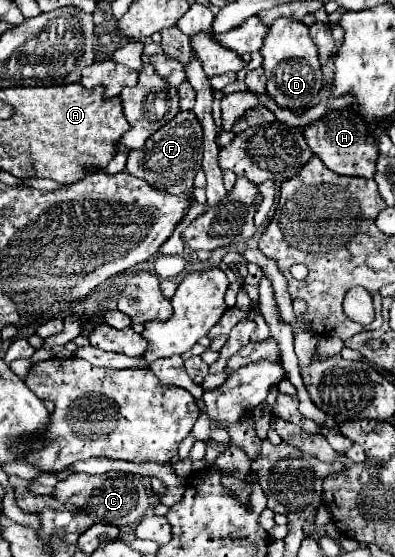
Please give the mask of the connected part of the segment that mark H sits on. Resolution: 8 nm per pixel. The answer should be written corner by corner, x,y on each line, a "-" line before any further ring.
333,110
331,122
325,118
309,124
303,128
303,136
315,156
321,158
321,162
341,176
361,176
361,178
373,178
375,176
375,164
377,164
377,144
373,138
367,136
367,124
359,120
351,110

